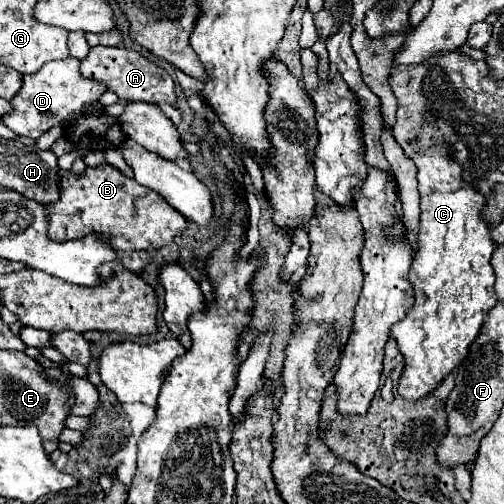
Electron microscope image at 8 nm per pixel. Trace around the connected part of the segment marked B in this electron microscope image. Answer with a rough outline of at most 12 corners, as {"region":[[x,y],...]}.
{"region":[[112,165],[62,171],[48,237],[156,251],[188,221]]}

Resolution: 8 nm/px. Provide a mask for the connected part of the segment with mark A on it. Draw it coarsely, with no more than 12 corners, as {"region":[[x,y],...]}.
{"region":[[92,47],[80,73],[124,101],[176,105],[170,73],[126,47]]}

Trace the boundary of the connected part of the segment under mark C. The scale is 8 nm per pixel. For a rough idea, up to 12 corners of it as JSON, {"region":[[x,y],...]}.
{"region":[[444,141],[412,155],[414,305],[392,335],[416,401],[496,305],[484,195]]}

